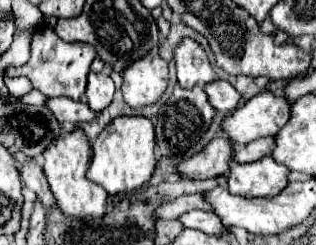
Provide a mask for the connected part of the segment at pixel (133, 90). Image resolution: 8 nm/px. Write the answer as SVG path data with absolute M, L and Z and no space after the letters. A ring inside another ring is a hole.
M146 55L122 73L122 95L132 109L154 105L168 87L168 63L160 55Z

